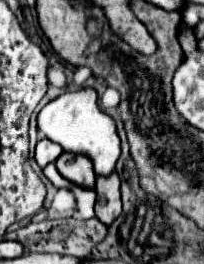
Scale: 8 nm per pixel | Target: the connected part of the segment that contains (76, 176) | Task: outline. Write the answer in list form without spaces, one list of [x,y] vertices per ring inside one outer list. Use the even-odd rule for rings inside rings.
[[[62,152],[62,156],[56,160],[56,168],[70,182],[84,186],[84,188],[94,188],[96,174],[94,174],[90,158],[86,158],[84,154]]]

